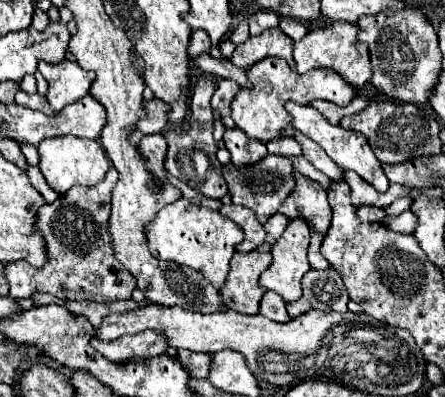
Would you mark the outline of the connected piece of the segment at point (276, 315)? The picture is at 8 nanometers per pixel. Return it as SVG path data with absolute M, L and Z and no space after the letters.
M268 291L262 301L260 301L260 315L268 317L270 321L276 321L276 323L286 323L290 321L288 313L286 313L286 303L284 299L278 295L278 293L272 293Z

